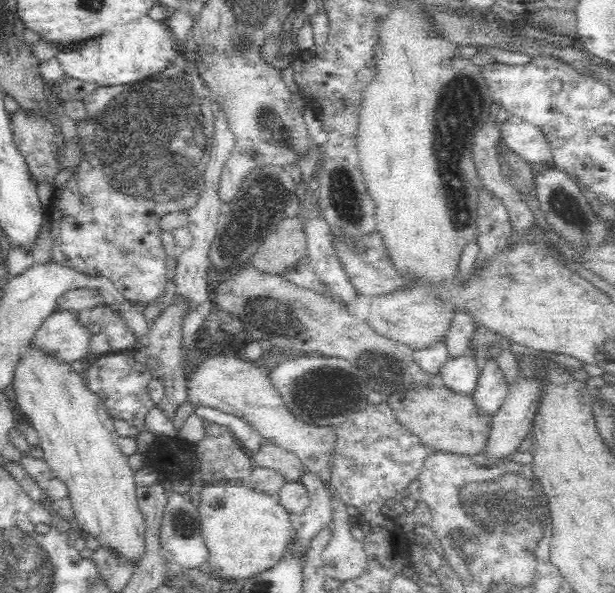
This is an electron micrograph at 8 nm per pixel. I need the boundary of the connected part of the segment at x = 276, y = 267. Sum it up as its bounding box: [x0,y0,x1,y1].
[249,219,307,276]

